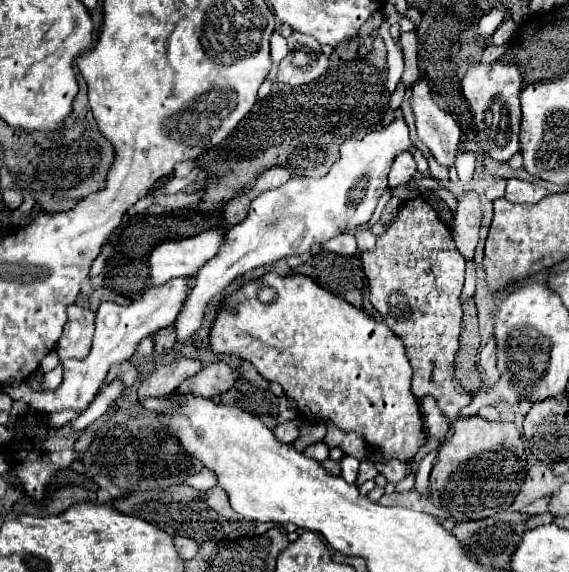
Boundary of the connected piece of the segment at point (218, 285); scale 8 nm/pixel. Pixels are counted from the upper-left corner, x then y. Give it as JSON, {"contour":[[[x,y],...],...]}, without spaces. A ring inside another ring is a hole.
{"contour":[[[394,119],[386,129],[372,131],[360,141],[346,139],[340,147],[342,157],[332,165],[328,175],[320,179],[292,177],[282,187],[264,191],[258,199],[254,199],[246,219],[226,231],[214,259],[210,259],[210,263],[198,271],[196,287],[192,289],[180,317],[176,319],[178,341],[190,339],[202,327],[204,311],[210,299],[218,297],[236,277],[256,267],[270,265],[278,259],[302,255],[344,233],[346,229],[356,229],[368,223],[378,199],[388,187],[388,171],[394,157],[412,149],[414,143],[410,139],[406,121]]]}

